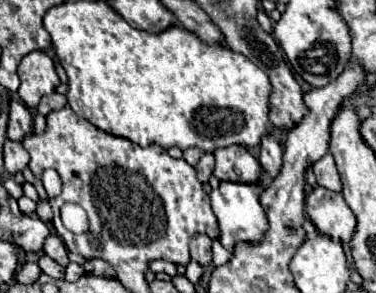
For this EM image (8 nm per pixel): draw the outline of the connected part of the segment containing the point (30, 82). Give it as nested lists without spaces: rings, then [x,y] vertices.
[[[45,51],[27,53],[17,67],[17,75],[21,79],[17,93],[27,107],[37,107],[41,97],[53,93],[59,85],[53,59]]]

